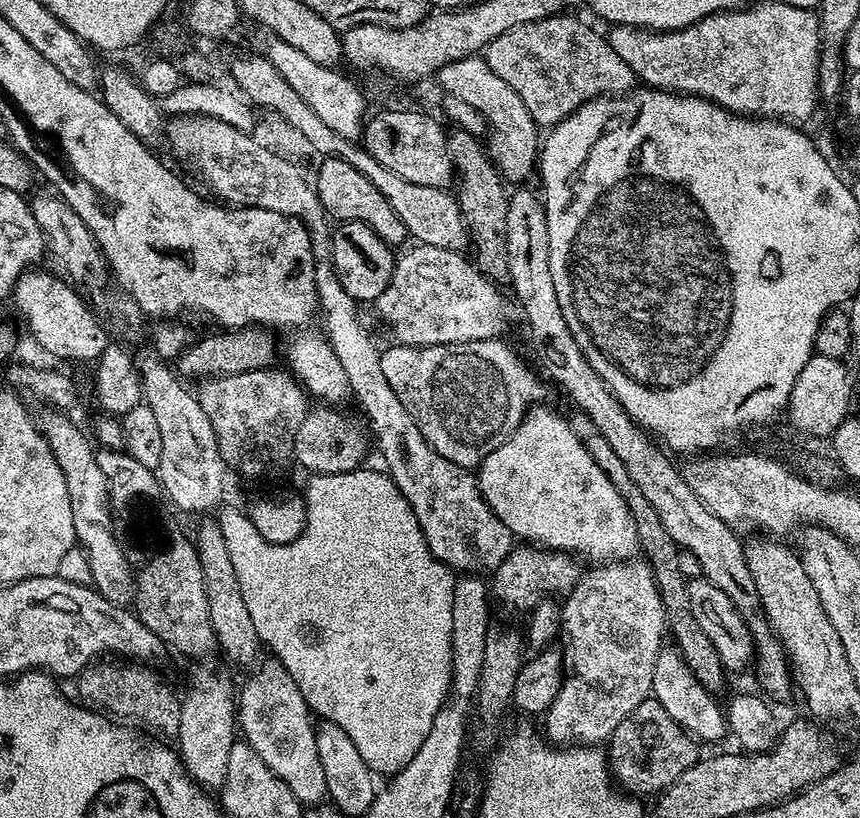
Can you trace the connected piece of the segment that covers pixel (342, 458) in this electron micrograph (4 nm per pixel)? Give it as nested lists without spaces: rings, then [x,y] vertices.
[[[316,406],[309,409],[308,416],[299,426],[294,440],[295,463],[310,474],[348,473],[361,467],[366,450],[370,448],[370,438],[365,430],[350,416],[340,414],[332,406]]]

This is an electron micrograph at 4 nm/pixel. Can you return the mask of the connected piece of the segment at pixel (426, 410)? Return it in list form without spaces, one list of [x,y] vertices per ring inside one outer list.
[[[497,338],[425,348],[396,344],[392,348],[384,348],[380,353],[382,371],[391,389],[413,416],[426,442],[438,454],[465,469],[475,469],[481,460],[498,450],[498,446],[502,446],[502,442],[506,442],[506,438],[518,430],[530,409],[539,405],[544,396],[545,381],[539,375],[536,377],[502,341]]]

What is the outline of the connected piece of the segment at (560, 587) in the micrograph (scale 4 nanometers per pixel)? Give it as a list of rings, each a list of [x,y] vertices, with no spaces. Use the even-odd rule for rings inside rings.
[[[532,546],[513,547],[510,555],[491,573],[491,599],[495,603],[497,600],[508,608],[517,608],[518,611],[527,613],[540,600],[545,599],[548,593],[567,594],[572,591],[572,587],[582,575],[581,569],[576,569],[576,564],[572,560],[575,559],[571,555],[555,550],[537,550]]]

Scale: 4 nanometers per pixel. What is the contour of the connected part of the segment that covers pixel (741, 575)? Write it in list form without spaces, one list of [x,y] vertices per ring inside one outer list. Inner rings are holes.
[[[528,186],[517,187],[508,197],[506,210],[506,254],[508,255],[508,280],[512,284],[511,295],[522,316],[528,319],[528,336],[532,339],[532,352],[544,367],[543,375],[549,381],[564,387],[564,392],[573,400],[579,411],[588,415],[609,442],[611,449],[622,458],[631,480],[642,490],[643,497],[654,506],[667,533],[678,548],[692,552],[700,563],[703,579],[714,582],[730,602],[741,610],[760,608],[758,590],[754,586],[754,574],[746,566],[744,544],[735,536],[733,525],[722,522],[722,518],[707,508],[690,490],[684,480],[683,471],[672,465],[669,453],[658,448],[643,429],[624,412],[604,380],[592,369],[592,363],[584,357],[578,342],[562,318],[562,306],[558,306],[558,294],[554,290],[554,278],[550,274],[550,234],[546,226],[544,201],[531,192]]]

